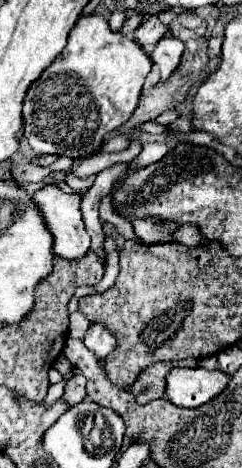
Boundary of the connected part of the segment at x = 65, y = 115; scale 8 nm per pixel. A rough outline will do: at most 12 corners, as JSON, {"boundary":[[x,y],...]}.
{"boundary":[[79,18],[31,84],[37,154],[83,158],[131,116],[151,60]]}

